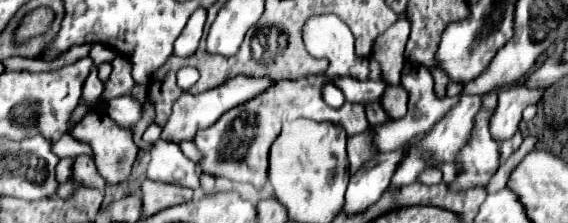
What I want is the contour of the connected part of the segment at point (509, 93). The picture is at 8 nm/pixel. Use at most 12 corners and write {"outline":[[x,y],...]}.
{"outline":[[514,83],[498,93],[492,137],[510,139],[544,87]]}

